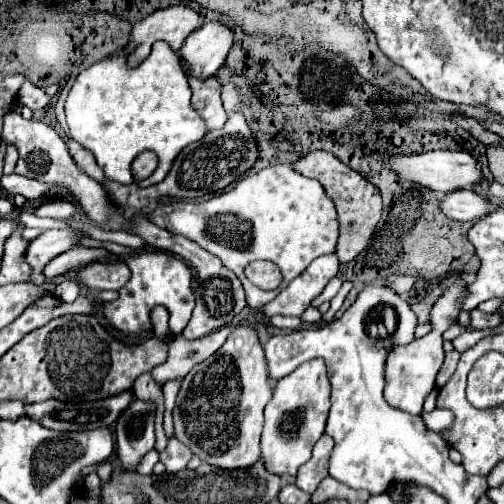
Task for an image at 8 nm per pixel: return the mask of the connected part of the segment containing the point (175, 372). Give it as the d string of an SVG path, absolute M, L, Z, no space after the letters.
M225 326L225 328L215 330L213 334L205 336L205 338L199 338L197 342L185 342L183 336L177 336L173 342L173 348L171 348L171 340L169 340L169 344L167 344L169 346L169 358L165 364L155 366L155 370L151 372L153 380L159 386L163 386L169 380L183 378L195 364L213 356L223 346L225 338L229 336L229 330L231 328Z

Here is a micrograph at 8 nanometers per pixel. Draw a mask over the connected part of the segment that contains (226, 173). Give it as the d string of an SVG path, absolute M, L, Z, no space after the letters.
M237 112L227 120L227 124L221 130L207 132L199 142L193 142L185 150L181 150L181 154L177 156L167 178L155 186L149 186L149 188L139 188L137 184L123 186L117 182L105 182L103 170L97 166L93 154L89 150L85 150L83 146L77 148L73 158L83 168L83 172L87 176L101 180L101 184L105 184L109 194L113 194L113 200L117 202L117 206L143 210L153 200L163 198L163 196L171 196L171 198L179 198L179 200L195 200L195 198L205 198L209 194L215 194L215 192L227 188L231 182L237 180L237 176L247 172L247 168L253 168L253 164L257 162L257 144L255 144L255 138L247 126L247 120L243 118L243 114Z

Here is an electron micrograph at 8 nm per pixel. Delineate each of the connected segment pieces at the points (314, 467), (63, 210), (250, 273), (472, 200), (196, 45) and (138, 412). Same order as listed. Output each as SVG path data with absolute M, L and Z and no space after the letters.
M323 436L319 438L319 442L313 448L313 456L309 462L305 462L299 468L297 474L297 486L301 490L305 490L307 494L313 494L319 486L319 482L327 476L327 466L329 466L329 454L333 450L333 440L323 440Z
M51 200L51 202L41 204L35 210L35 214L55 218L55 220L69 220L75 214L75 206L71 202L65 202L65 200Z
M263 260L251 262L245 268L245 276L249 282L253 282L263 290L273 290L281 284L281 272L273 262L263 262Z
M455 190L449 194L443 194L439 198L439 210L453 220L459 222L475 222L477 218L485 216L487 212L493 212L493 206L473 190Z
M207 22L189 38L179 50L181 62L189 72L201 80L215 76L225 64L227 52L233 46L233 32L219 22Z
M133 400L117 418L115 438L123 468L135 468L155 446L155 404Z

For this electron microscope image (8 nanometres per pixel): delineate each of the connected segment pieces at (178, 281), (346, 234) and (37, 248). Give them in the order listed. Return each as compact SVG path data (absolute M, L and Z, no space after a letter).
M139 250L131 256L125 258L125 264L131 270L129 282L119 290L117 300L105 302L103 304L103 316L105 320L119 330L123 336L143 336L143 334L153 334L153 324L151 324L151 310L153 306L161 304L169 310L169 330L173 336L181 334L191 320L191 312L195 306L195 296L191 290L191 280L193 272L191 268L175 254L165 252L165 250Z
M311 152L305 158L297 160L293 164L293 168L303 176L319 180L321 186L325 188L327 196L333 198L333 202L337 206L339 222L341 222L337 258L339 258L339 262L351 262L361 250L365 250L365 246L369 244L369 240L371 240L371 236L375 232L375 226L377 226L377 222L381 218L379 190L373 184L369 184L359 172L351 170L347 164L343 164L341 160L337 160L329 152Z
M47 230L29 242L25 250L25 262L31 262L35 270L35 284L45 282L45 278L41 278L41 266L45 266L45 262L57 254L73 248L79 238L81 236L73 230Z

